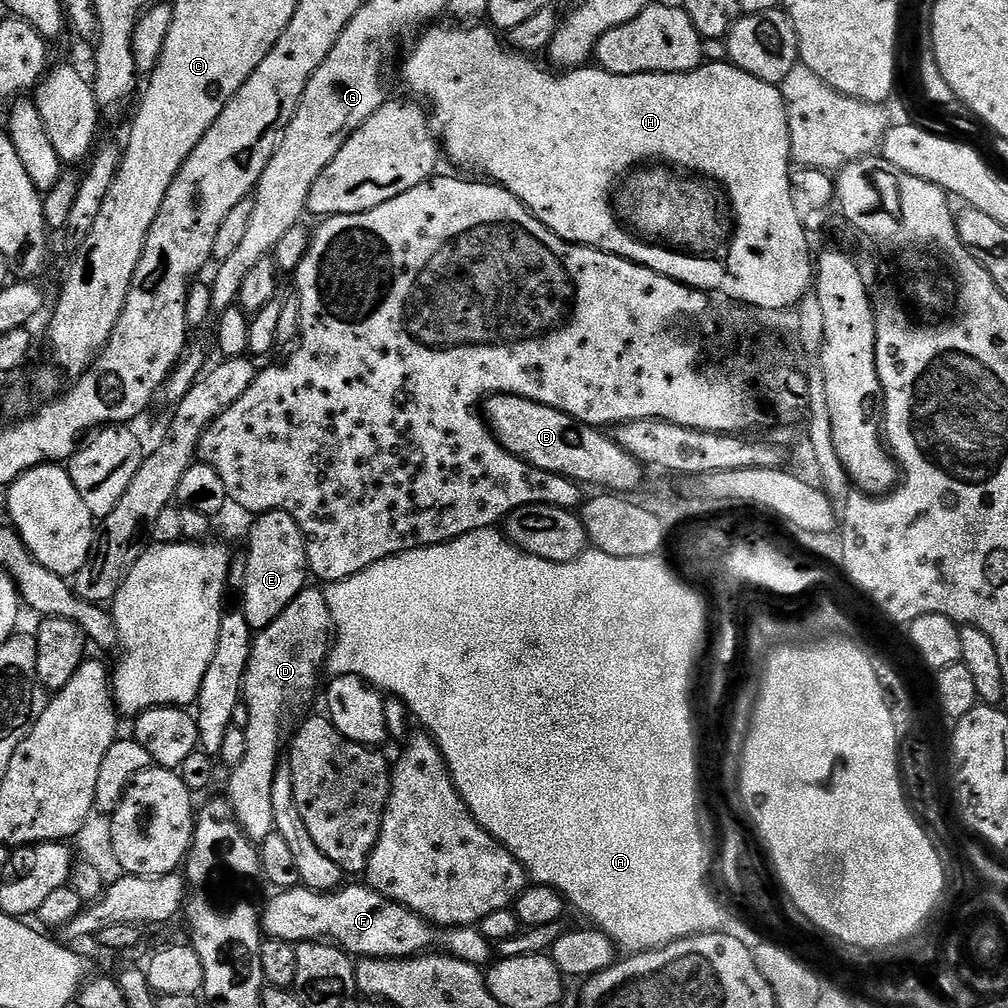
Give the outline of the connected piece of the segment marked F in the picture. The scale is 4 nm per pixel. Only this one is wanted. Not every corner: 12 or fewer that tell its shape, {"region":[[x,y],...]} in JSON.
{"region":[[364,882],[277,891],[269,940],[331,942],[353,958],[435,950],[481,970],[479,927],[441,928]]}

